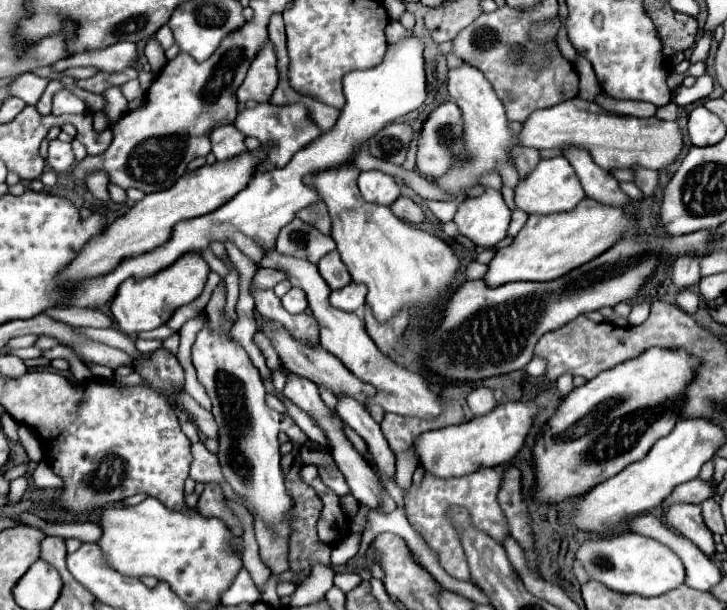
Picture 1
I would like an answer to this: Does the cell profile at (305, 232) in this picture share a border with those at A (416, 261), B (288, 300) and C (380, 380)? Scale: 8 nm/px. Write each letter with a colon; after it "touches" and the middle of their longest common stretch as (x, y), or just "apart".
A: touches (334, 241)
B: apart
C: touches (289, 254)

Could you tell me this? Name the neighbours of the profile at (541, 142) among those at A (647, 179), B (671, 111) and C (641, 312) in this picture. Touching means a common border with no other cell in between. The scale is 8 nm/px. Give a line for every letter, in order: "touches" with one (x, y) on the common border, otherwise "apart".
A: touches (646, 168)
B: touches (664, 119)
C: apart

